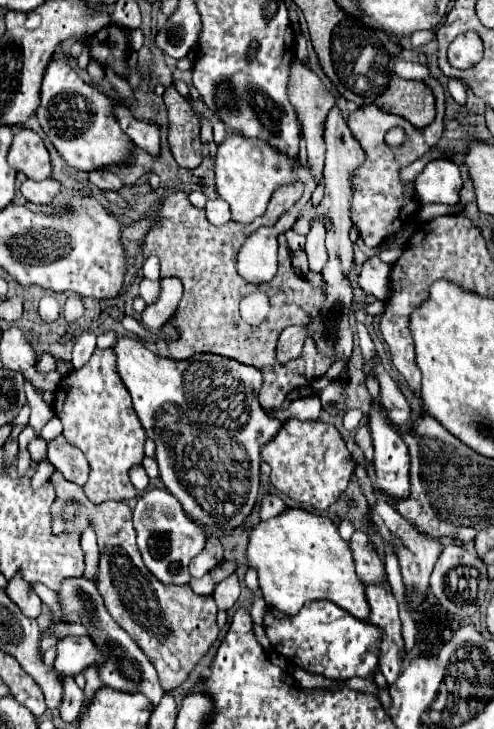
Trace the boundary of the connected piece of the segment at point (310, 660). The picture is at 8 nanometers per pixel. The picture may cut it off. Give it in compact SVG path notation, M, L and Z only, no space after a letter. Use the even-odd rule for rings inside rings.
M306 602L304 608L294 616L276 608L268 608L264 628L274 650L306 672L322 674L332 680L344 680L354 676L374 678L380 668L380 642L384 636L382 628L374 626L372 622L354 618L334 602Z

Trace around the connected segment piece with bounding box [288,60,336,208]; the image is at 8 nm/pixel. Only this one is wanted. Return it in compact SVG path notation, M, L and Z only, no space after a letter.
M294 60L290 66L292 68L290 68L290 80L288 80L288 98L290 98L292 106L296 108L300 122L302 122L302 132L304 132L304 138L308 144L308 160L310 160L312 174L314 174L316 182L320 182L320 178L322 178L322 182L316 186L316 190L312 194L312 204L314 204L314 208L318 208L320 200L324 198L324 176L322 176L322 168L324 168L324 122L326 122L330 108L336 104L336 98L314 72L310 72L302 66L302 62Z

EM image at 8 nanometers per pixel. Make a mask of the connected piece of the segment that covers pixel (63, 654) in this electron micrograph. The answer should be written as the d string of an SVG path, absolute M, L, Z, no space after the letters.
M64 636L56 642L56 660L54 668L60 674L76 676L86 666L94 666L100 662L100 652L96 652L96 644L88 636Z

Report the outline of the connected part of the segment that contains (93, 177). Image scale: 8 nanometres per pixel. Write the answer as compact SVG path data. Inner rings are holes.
M92 170L92 172L88 172L88 178L100 190L120 190L122 188L120 178L108 170Z

